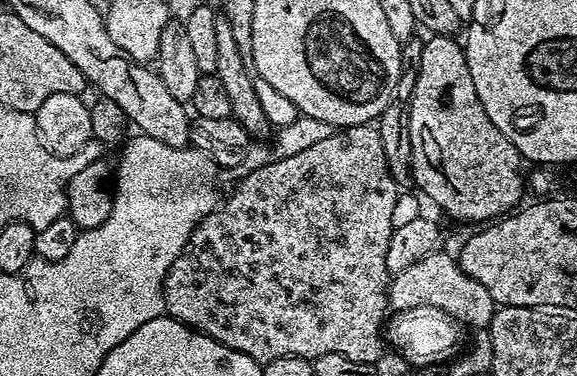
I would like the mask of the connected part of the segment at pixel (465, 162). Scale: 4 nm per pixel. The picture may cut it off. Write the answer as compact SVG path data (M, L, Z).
M430 35L427 40L418 55L418 76L414 79L414 92L408 98L412 133L412 183L419 187L417 190L427 200L430 198L444 214L454 219L478 223L474 225L497 220L513 212L523 202L524 175L518 172L518 166L523 166L524 160L518 154L516 145L512 145L512 141L508 141L508 137L504 137L504 133L492 125L488 113L484 113L476 85L472 85L472 73L468 73L463 44L459 40L457 43L457 38L449 35Z

